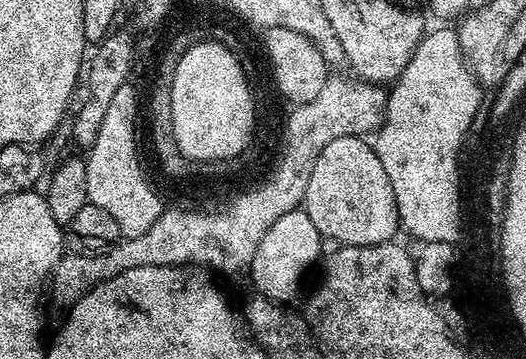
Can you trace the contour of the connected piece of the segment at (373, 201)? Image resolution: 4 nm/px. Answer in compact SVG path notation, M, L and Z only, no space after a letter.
M338 136L338 140L330 140L330 144L318 152L306 184L302 209L310 216L321 239L333 238L340 246L377 246L393 241L397 237L396 230L398 234L401 229L394 192L390 188L386 170L382 168L375 149L364 142L367 141L360 136Z

